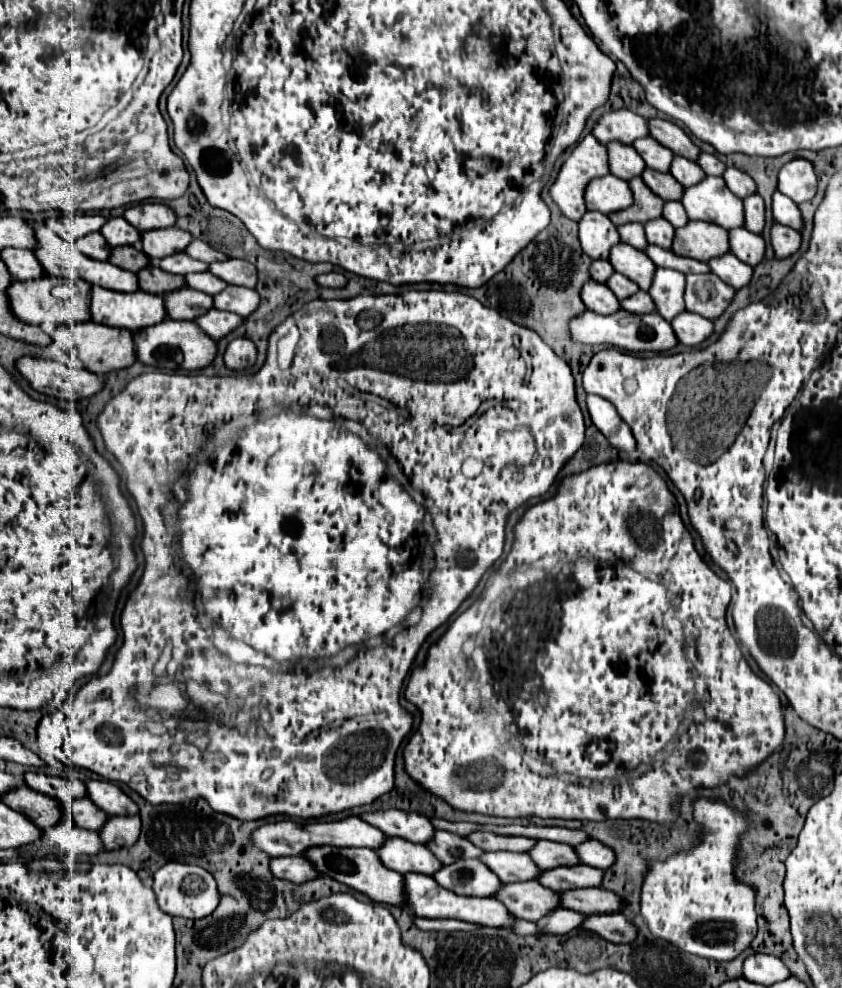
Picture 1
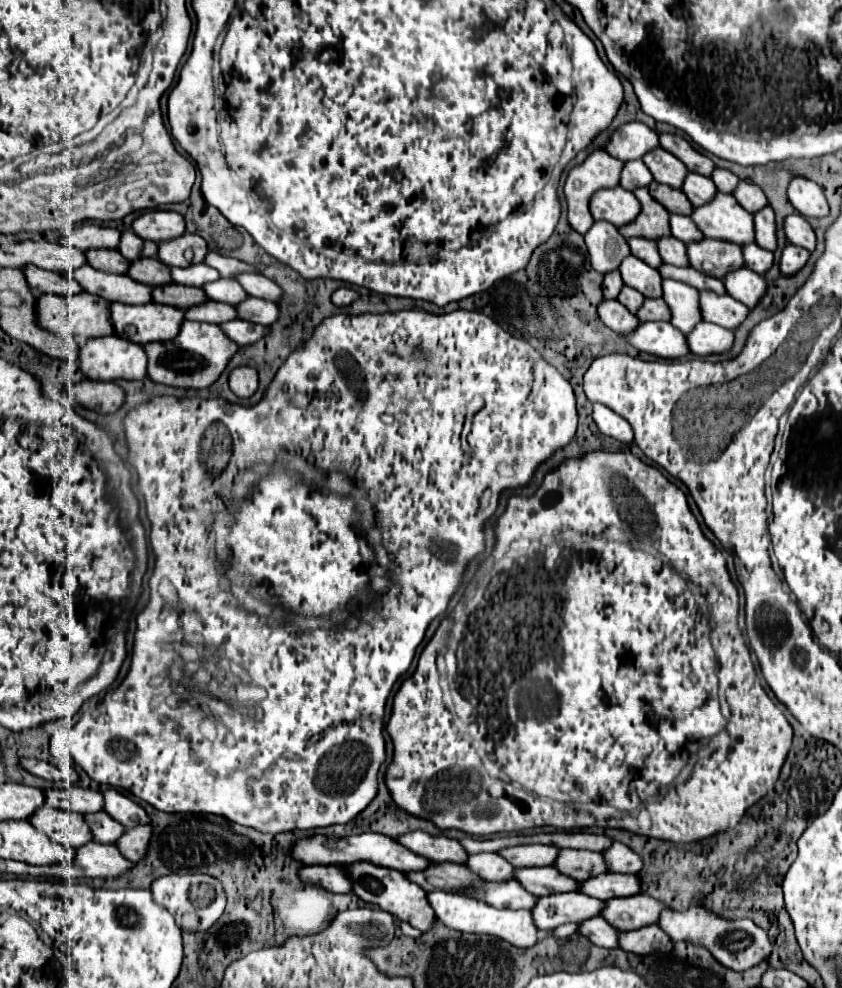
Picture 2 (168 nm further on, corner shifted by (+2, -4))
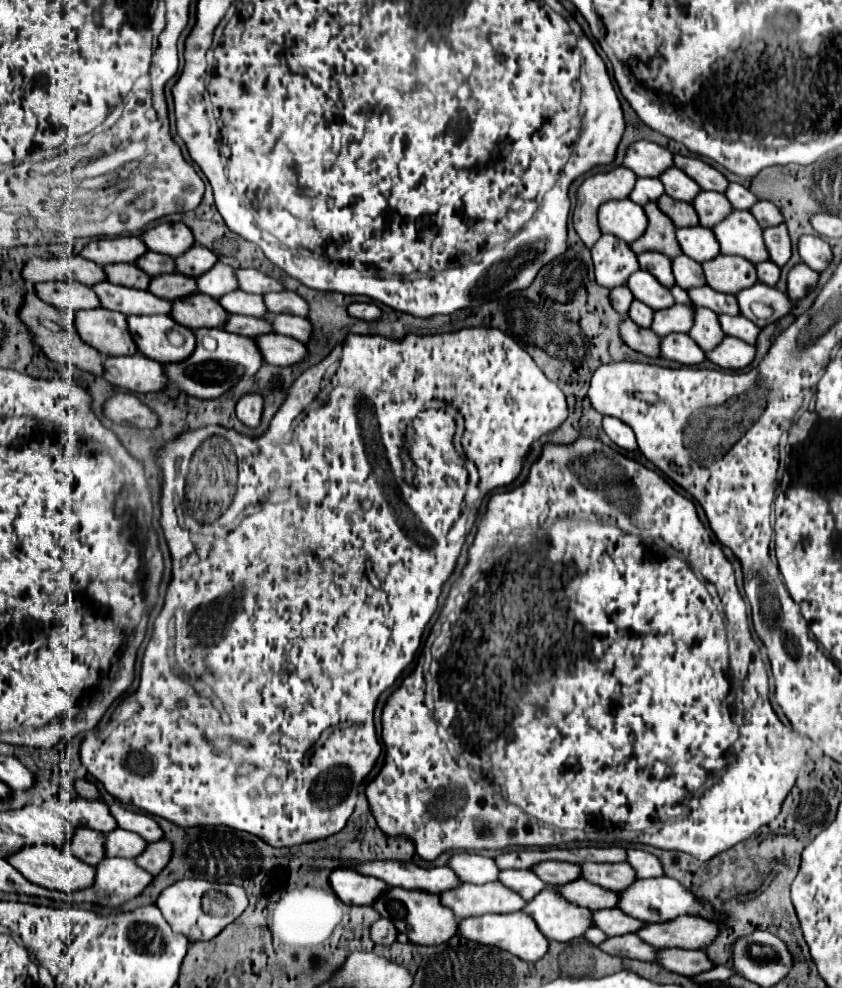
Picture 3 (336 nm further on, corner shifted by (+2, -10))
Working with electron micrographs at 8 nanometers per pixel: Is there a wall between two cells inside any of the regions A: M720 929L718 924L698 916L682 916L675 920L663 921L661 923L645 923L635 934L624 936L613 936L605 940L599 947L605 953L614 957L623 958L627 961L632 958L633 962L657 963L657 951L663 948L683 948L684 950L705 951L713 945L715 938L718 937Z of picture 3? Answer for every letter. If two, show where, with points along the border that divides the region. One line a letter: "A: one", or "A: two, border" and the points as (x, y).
A: two, border (637, 933), (645, 942), (659, 948)

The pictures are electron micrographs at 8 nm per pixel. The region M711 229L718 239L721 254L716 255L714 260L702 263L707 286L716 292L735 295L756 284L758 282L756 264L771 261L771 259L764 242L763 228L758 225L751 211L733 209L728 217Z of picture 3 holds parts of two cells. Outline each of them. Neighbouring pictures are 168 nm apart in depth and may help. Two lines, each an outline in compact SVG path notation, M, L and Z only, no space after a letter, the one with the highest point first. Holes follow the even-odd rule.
M733 209L728 217L711 229L718 239L722 254L740 256L754 265L771 261L763 228L751 211Z
M721 253L703 262L702 267L707 286L716 292L735 295L758 282L756 265L740 256Z

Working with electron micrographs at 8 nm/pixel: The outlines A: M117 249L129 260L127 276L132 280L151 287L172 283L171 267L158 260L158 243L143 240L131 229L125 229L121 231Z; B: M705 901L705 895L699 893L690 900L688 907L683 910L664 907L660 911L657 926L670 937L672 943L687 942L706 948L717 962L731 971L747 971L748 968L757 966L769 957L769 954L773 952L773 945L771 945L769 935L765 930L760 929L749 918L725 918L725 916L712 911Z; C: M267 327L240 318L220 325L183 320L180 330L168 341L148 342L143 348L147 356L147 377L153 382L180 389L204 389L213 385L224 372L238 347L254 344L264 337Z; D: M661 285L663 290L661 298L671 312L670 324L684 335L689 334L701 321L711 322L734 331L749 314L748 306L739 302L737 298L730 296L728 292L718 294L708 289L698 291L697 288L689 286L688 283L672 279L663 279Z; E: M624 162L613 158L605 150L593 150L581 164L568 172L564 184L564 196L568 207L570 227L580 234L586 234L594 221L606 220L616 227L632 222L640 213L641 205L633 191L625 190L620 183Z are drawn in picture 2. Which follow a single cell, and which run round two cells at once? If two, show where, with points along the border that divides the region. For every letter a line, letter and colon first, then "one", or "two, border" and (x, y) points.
A: two, border (156, 257), (138, 257), (129, 262)
B: one
C: two, border (219, 325), (228, 336), (239, 346)
D: two, border (699, 291), (698, 306), (702, 320)
E: two, border (618, 185), (602, 187), (589, 199), (588, 209), (595, 220)

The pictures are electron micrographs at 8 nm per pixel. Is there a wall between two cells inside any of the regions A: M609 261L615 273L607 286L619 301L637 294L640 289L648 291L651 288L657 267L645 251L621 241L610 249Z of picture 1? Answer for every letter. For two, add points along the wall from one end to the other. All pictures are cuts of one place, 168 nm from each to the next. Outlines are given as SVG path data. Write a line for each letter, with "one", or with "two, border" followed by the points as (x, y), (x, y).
A: two, border (615, 272), (622, 273), (641, 288)

